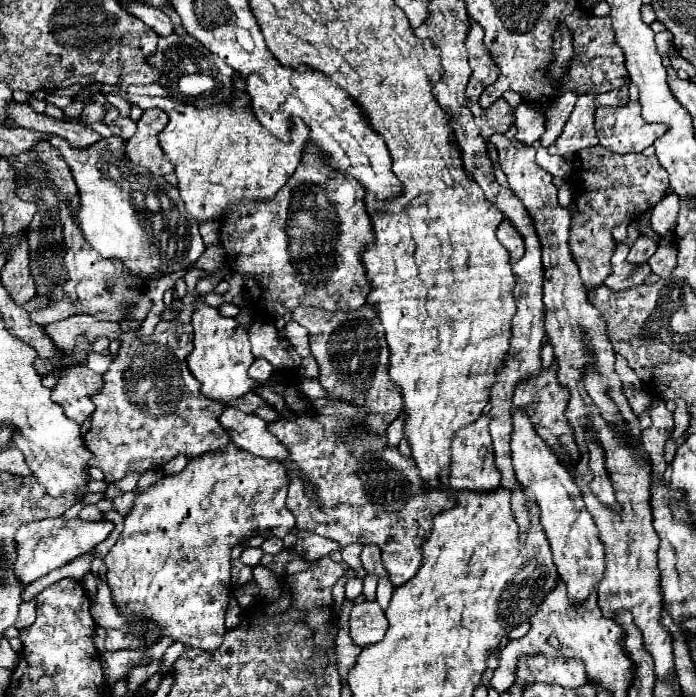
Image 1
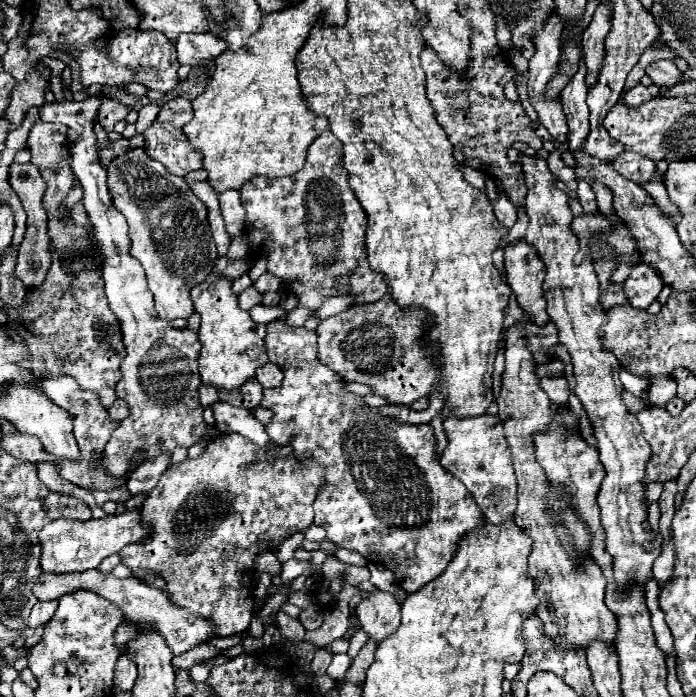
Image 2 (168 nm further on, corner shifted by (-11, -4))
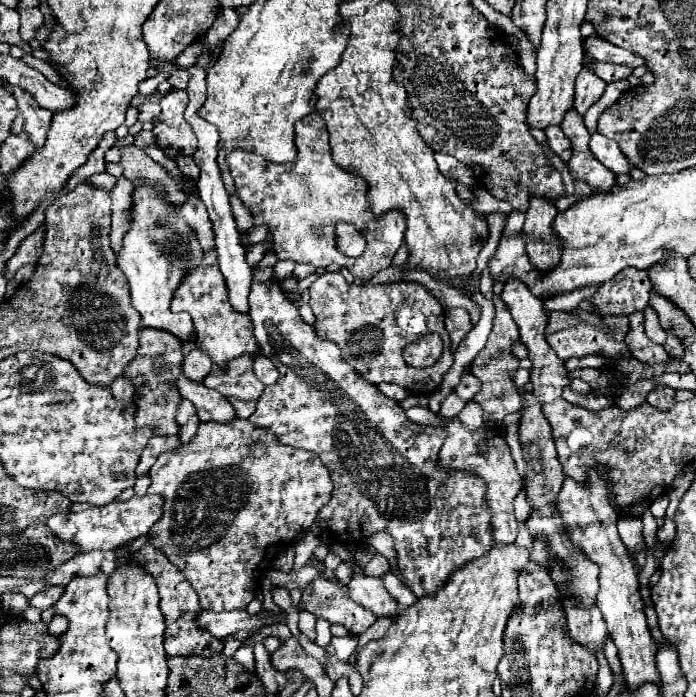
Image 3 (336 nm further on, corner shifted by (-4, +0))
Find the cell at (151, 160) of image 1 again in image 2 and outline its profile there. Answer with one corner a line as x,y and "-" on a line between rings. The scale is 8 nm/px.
178,96
178,98
172,98
172,100
164,102
158,118
154,120
154,124
144,130
144,140
146,140
144,150
146,150
146,154
150,158
162,162
168,168
168,172
174,174
174,176
186,176
188,172
202,168
200,152
190,148
186,136
182,134
182,126
190,120
192,120
192,104
190,104
190,100

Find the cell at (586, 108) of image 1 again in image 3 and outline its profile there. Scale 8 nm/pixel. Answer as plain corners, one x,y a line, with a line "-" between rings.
595,132
595,134
591,136
589,146
591,146
593,156
595,156
601,164
605,164
611,172
615,172
615,174
629,174
631,164
629,164
629,160
625,158
625,154
619,150
619,146
617,146
615,140
609,140
609,138
605,138
605,136
601,136
601,134

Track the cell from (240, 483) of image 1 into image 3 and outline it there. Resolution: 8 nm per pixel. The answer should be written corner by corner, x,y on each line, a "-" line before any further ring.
241,418
229,424
201,422
191,442
159,454
149,476
153,480
149,494
161,494
165,498
163,518
151,528
153,538
149,542
159,546
169,562
185,574
201,606
211,612
247,608
261,586
267,554
271,562
273,554
295,544
311,528
317,512
331,500
333,492
329,470
317,454
283,446
273,432

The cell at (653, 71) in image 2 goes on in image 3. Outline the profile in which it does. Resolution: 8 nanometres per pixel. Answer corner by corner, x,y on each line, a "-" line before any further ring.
589,36
583,40
583,44
585,44
585,52
597,62
615,62
615,64
625,64
629,68
645,64
645,60
641,60
641,56
627,52
619,46
613,46
611,42
601,40
599,36

